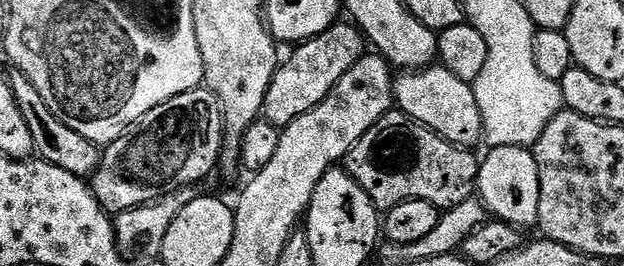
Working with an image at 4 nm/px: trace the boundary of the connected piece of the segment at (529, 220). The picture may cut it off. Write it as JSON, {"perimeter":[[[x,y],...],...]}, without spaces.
{"perimeter":[[[497,146],[482,157],[479,166],[478,199],[482,200],[488,213],[496,220],[515,224],[521,230],[537,221],[539,201],[539,171],[531,148],[521,146]]]}

